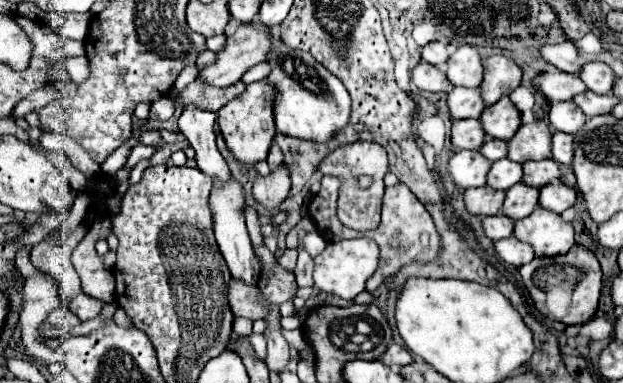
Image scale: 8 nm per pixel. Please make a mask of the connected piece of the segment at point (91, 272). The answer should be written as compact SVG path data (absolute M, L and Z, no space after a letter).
M105 214L99 216L93 222L89 234L85 234L85 238L79 242L79 246L73 250L73 256L71 256L71 262L81 280L82 291L101 302L115 300L113 272L103 266L95 250L95 242L99 238L107 238L109 230L111 230L111 220Z

